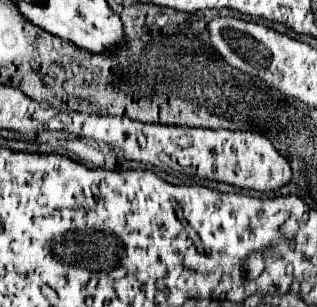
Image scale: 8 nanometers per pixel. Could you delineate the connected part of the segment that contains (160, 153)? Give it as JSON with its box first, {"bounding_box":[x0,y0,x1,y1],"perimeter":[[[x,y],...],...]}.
{"bounding_box":[45,112,292,192],"perimeter":[[[57,112],[57,116],[45,126],[49,130],[69,130],[95,142],[107,142],[115,146],[125,158],[155,164],[163,170],[175,170],[175,160],[183,168],[195,168],[199,178],[209,178],[239,188],[251,188],[259,192],[277,192],[292,178],[289,160],[279,154],[265,134],[249,130],[207,130],[187,126],[155,126],[137,122],[131,118],[103,118],[81,112]]]}

